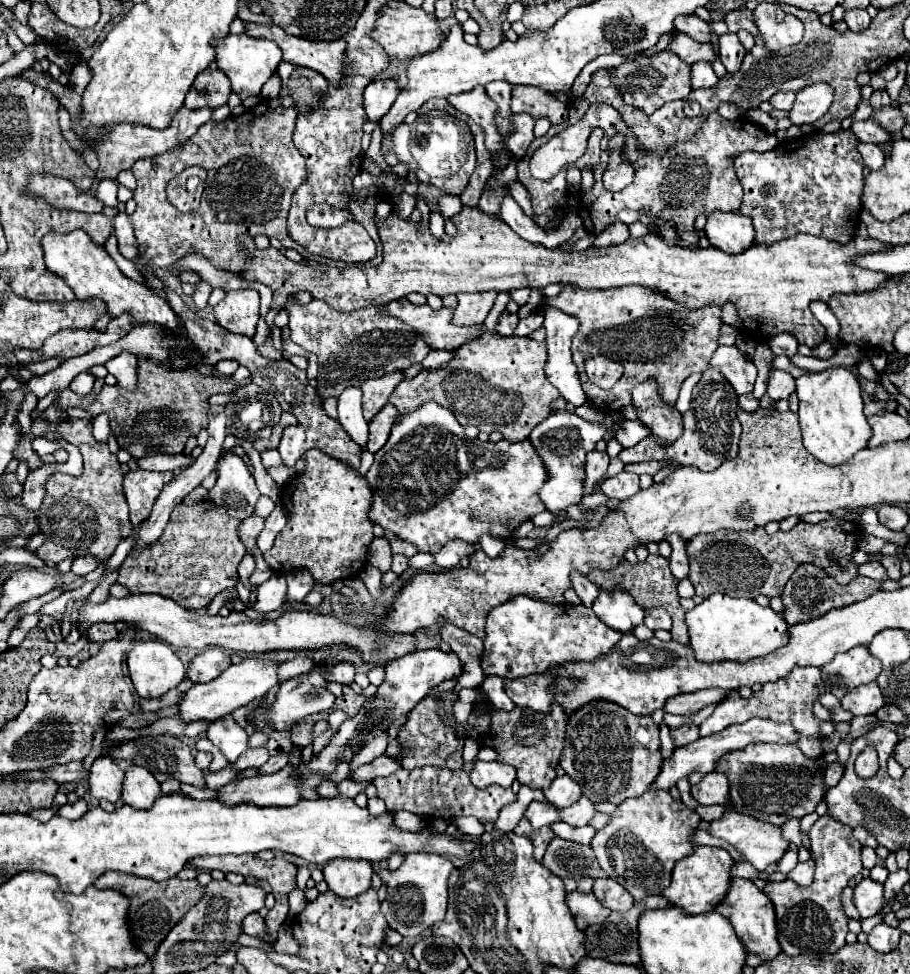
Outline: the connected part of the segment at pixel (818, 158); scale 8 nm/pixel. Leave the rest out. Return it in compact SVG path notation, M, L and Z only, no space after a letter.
M849 129L837 133L813 131L797 139L785 139L767 153L741 153L733 161L745 191L739 213L753 219L755 243L773 243L797 233L811 233L839 243L851 241L859 225L865 187L863 157L857 145L859 139Z

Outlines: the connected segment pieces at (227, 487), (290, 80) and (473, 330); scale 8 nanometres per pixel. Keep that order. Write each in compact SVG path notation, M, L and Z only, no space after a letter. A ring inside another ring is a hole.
M227 453L219 465L219 479L209 491L209 499L223 505L227 513L235 519L247 519L255 513L255 503L259 499L259 489L253 475L249 473L243 459L235 453Z
M285 61L279 63L277 73L281 77L281 91L277 99L283 109L289 107L297 111L319 109L319 101L329 89L329 81L321 73Z
M399 299L385 305L385 311L407 321L409 325L415 325L415 329L423 333L425 341L433 349L457 349L465 341L473 341L479 337L479 333L483 333L483 325L455 325L453 309L447 307L433 309L427 303L413 305L407 299Z

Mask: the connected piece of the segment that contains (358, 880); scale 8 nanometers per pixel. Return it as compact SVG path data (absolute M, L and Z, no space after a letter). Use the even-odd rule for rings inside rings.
M333 859L323 869L329 889L337 897L357 897L371 887L371 863L355 859Z

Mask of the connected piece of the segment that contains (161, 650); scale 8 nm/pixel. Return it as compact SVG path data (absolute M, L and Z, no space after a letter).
M135 641L127 653L129 675L141 697L159 697L185 679L185 667L163 641Z

